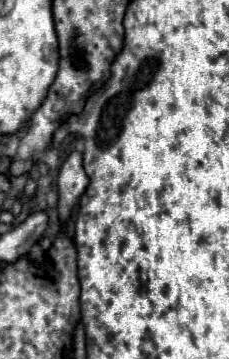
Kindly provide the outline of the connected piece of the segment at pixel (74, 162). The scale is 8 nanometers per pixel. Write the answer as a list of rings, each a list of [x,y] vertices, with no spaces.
[[[71,153],[67,157],[67,161],[63,163],[61,171],[59,171],[59,217],[61,221],[69,219],[69,213],[75,205],[75,201],[81,197],[81,193],[85,191],[89,183],[89,177],[83,171],[83,163],[81,163],[81,153]]]

